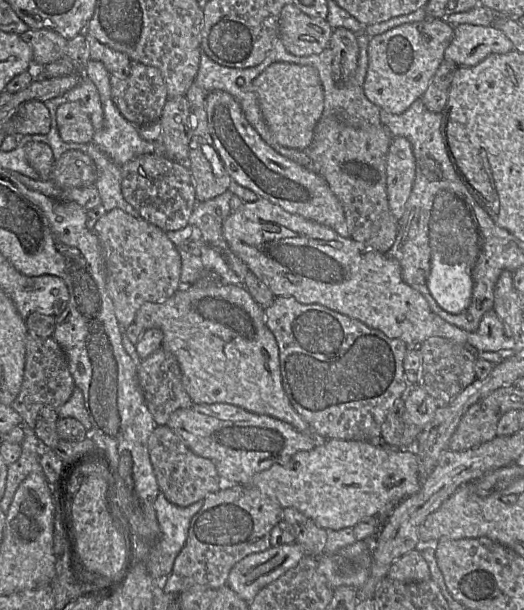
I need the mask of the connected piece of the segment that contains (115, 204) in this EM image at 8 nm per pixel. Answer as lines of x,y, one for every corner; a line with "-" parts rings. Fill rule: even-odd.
93,142
81,144
74,143
74,150
78,150
88,155
95,163
97,169
97,179
93,186
98,190
101,205
106,211
119,208
131,216
142,218
134,207
123,197
121,190
121,170
110,157
101,151

